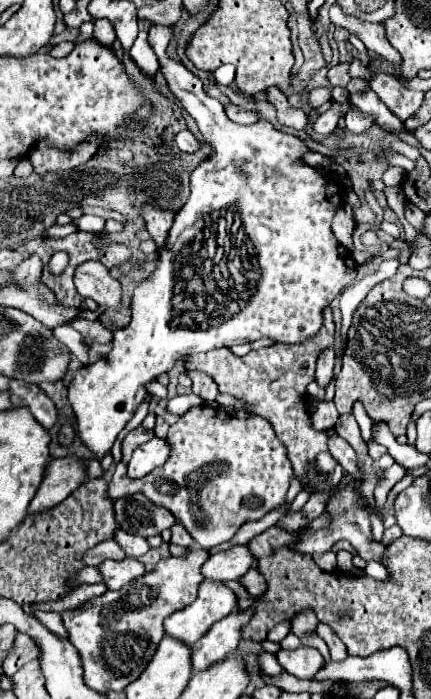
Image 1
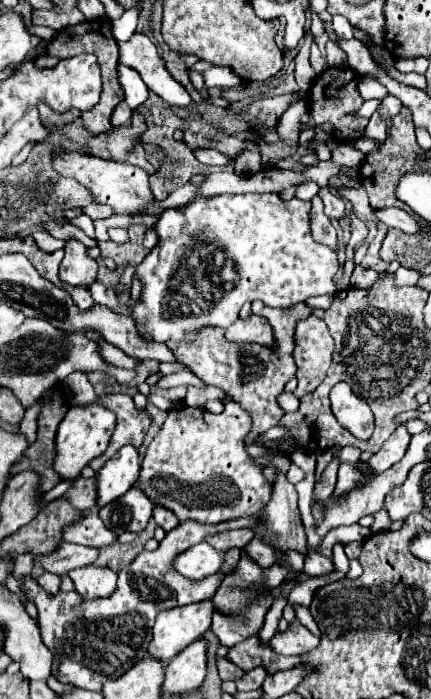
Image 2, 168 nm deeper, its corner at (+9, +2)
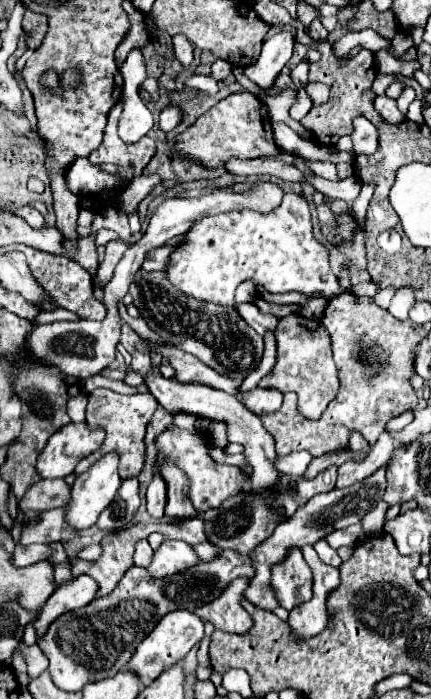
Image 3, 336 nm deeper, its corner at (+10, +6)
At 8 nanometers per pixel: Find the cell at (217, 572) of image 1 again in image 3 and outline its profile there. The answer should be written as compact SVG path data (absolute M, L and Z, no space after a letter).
M164 540L158 550L154 550L154 558L146 568L154 578L166 578L176 572L182 572L200 562L190 544L182 540Z

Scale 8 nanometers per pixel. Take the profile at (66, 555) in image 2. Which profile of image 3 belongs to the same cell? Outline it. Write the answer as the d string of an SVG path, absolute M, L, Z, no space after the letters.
M30 544L30 546L18 546L14 548L14 554L12 554L12 564L16 568L24 568L24 566L30 566L38 560L44 560L50 556L50 548L48 544Z

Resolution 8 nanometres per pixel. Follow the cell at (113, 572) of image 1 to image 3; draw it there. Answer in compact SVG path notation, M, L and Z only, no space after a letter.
M78 576L72 578L70 582L66 582L64 586L60 586L58 590L54 590L54 594L50 596L50 600L46 600L40 618L34 622L36 628L36 636L44 636L46 630L50 628L50 624L70 612L70 610L78 610L86 604L90 604L94 600L94 594L98 592L98 584L90 578L90 576Z

